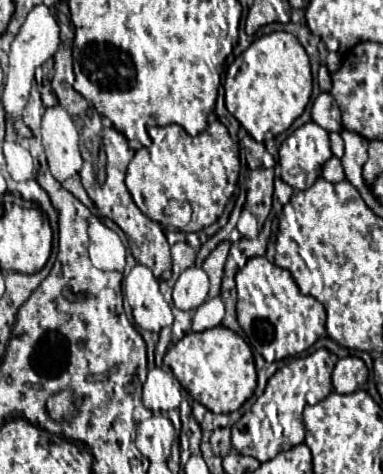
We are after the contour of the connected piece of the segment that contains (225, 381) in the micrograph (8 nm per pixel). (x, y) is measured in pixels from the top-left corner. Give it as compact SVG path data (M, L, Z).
M224 326L186 334L168 349L163 362L169 364L188 394L214 414L238 410L256 390L257 369L252 350L236 332Z

